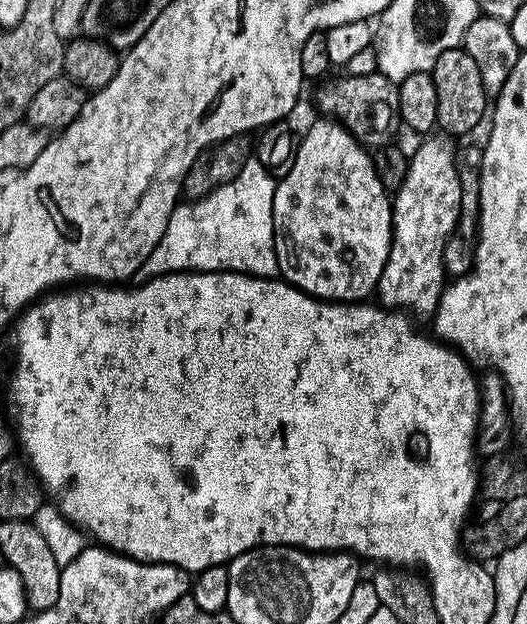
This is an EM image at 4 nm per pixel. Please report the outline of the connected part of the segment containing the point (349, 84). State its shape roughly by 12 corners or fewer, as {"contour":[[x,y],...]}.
{"contour":[[381,73],[340,75],[317,105],[366,147],[397,116],[397,85]]}

